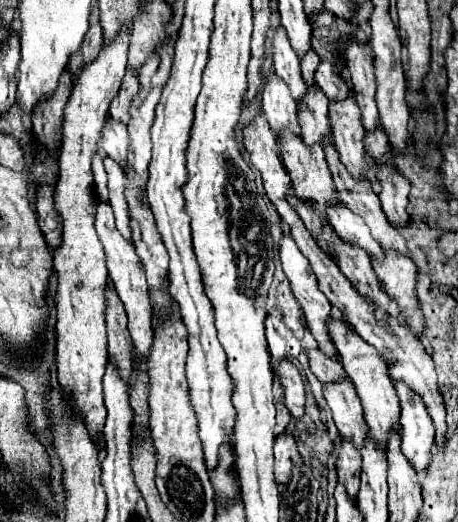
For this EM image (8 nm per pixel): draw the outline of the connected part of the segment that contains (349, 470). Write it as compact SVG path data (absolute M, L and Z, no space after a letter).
M341 437L341 447L337 455L337 475L339 481L347 487L347 493L351 499L359 493L359 473L361 473L361 453L355 449L353 441L347 437Z

